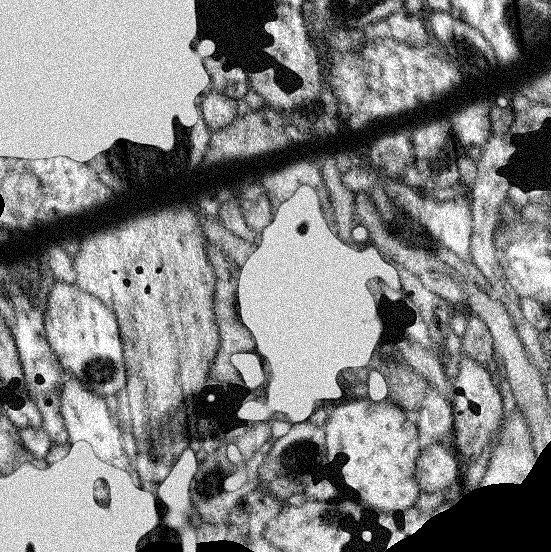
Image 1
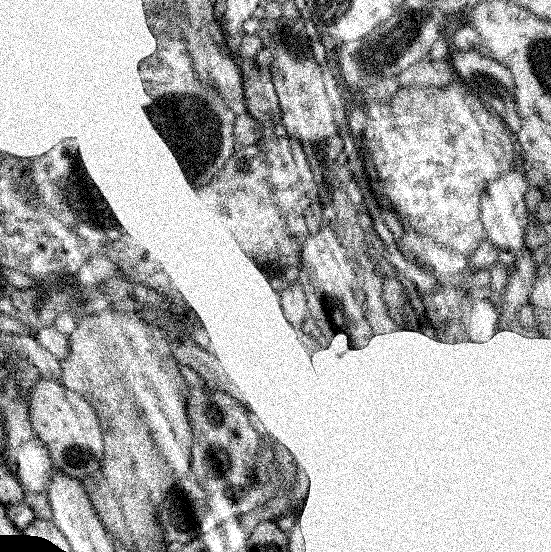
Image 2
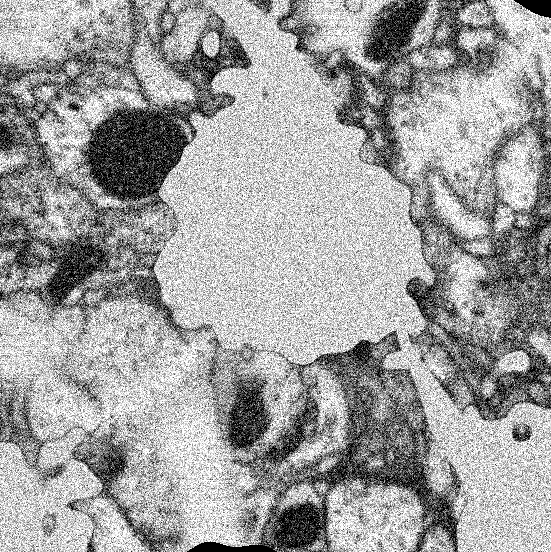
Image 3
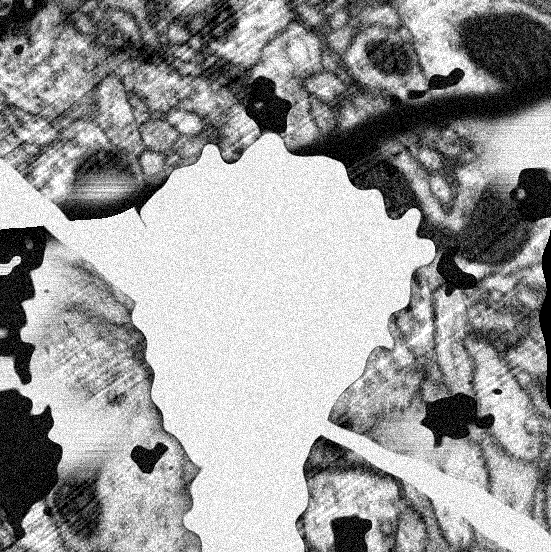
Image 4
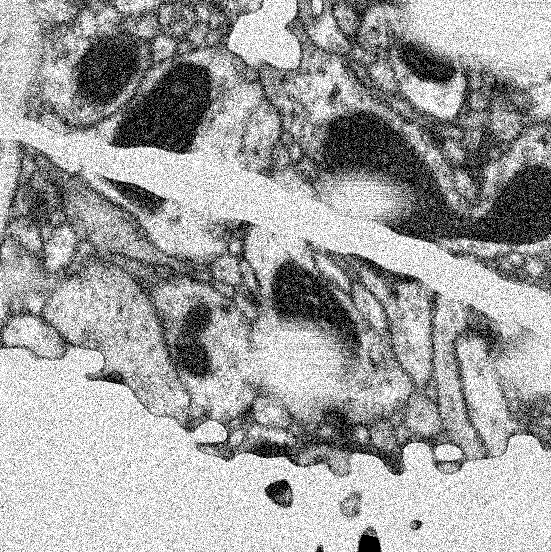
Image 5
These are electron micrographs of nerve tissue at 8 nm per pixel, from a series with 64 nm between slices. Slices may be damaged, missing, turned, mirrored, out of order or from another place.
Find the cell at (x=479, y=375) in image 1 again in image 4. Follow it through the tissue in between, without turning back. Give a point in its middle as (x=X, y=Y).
(x=464, y=470)

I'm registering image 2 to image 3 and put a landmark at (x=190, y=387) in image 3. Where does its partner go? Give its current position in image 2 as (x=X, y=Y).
(x=165, y=419)

